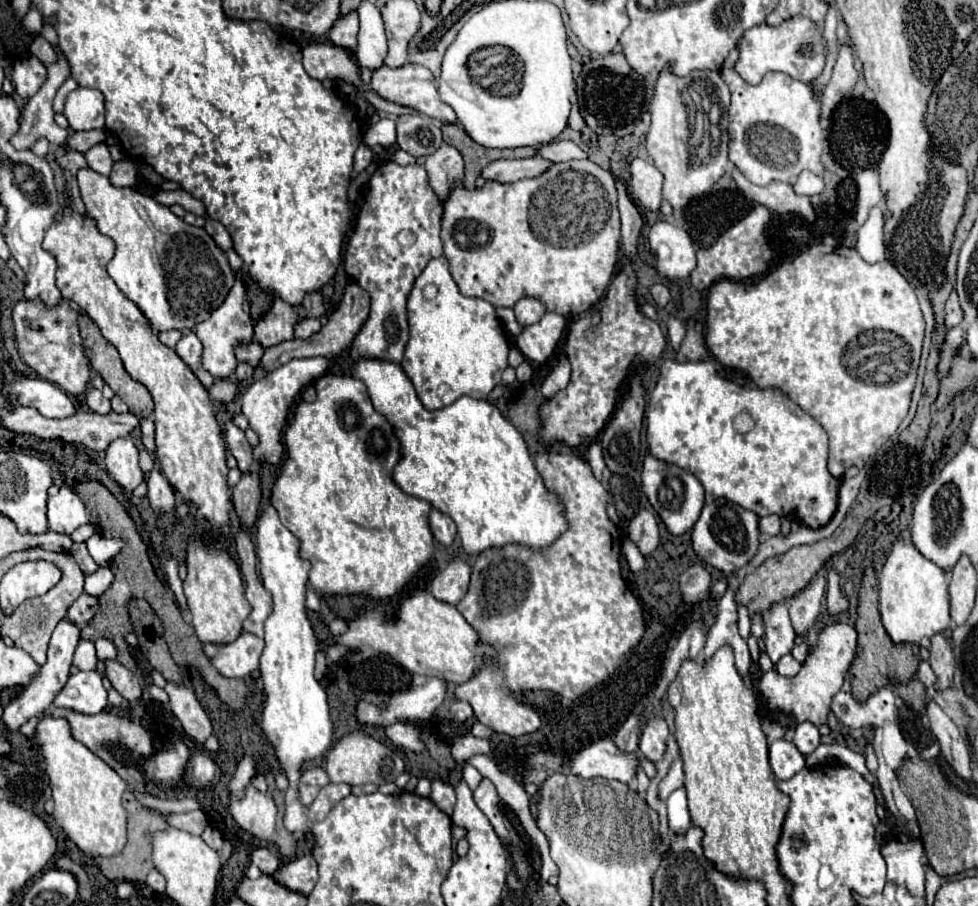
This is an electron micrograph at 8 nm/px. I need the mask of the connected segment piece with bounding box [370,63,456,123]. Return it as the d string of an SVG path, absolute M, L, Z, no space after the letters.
M386 65L378 67L372 71L372 81L370 81L370 89L380 95L382 99L386 101L392 101L392 103L398 103L398 105L406 105L406 107L412 107L412 109L418 109L422 115L428 115L428 117L434 117L442 123L454 123L456 121L456 115L452 111L450 105L446 105L438 91L436 91L436 79L434 75L422 67L422 65L404 65L404 67L398 67L398 69L390 69Z

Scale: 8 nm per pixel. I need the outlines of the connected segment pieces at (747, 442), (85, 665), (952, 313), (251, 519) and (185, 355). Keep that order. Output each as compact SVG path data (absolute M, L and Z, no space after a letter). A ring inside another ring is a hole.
M666 359L660 367L660 377L658 377L658 383L650 395L650 401L648 401L648 409L646 409L646 437L648 437L648 451L650 455L654 455L656 459L664 461L664 463L674 463L678 465L680 469L688 471L688 473L694 473L694 477L702 483L704 491L706 491L706 503L712 503L714 499L718 497L724 497L724 499L730 499L734 503L738 503L740 507L748 509L748 511L754 511L758 517L766 517L766 515L780 515L780 517L786 517L786 515L794 515L808 527L812 529L818 529L818 527L824 527L832 515L836 513L836 505L838 505L838 479L830 475L828 471L828 435L826 431L822 429L822 425L818 421L814 421L806 411L802 411L782 389L762 389L762 387L754 387L754 389L746 389L746 387L740 387L736 385L734 381L728 381L724 377L718 377L714 365L710 361L698 361L698 363L678 363L674 359ZM742 411L748 411L750 417L754 419L754 429L748 431L748 433L740 433L734 429L734 419L742 413Z
M84 641L82 647L76 649L76 655L74 655L74 667L78 667L80 671L92 671L96 669L96 649L94 649L94 643L92 641Z
M952 291L946 301L946 309L944 309L944 325L946 325L946 329L952 329L960 323L962 323L962 309L960 309L956 291Z
M258 465L252 467L250 473L244 473L238 485L232 489L234 493L234 507L240 519L242 529L250 529L258 517L260 505L260 481L258 481Z
M194 331L188 333L188 335L184 335L184 337L178 341L178 345L176 345L176 353L180 355L180 359L182 359L190 369L198 369L198 367L200 367L202 351L204 351L204 347L202 347L200 339L194 335Z

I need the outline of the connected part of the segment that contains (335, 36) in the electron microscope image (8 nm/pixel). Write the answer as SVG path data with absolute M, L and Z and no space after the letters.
M350 11L348 15L340 17L328 33L328 39L334 45L342 45L346 49L356 49L356 35L358 35L358 13Z

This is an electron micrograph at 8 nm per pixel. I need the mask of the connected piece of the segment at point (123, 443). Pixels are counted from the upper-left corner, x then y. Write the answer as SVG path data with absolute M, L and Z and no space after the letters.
M116 439L114 443L110 443L104 463L110 477L120 483L126 493L132 493L144 481L138 465L138 449L130 439Z

